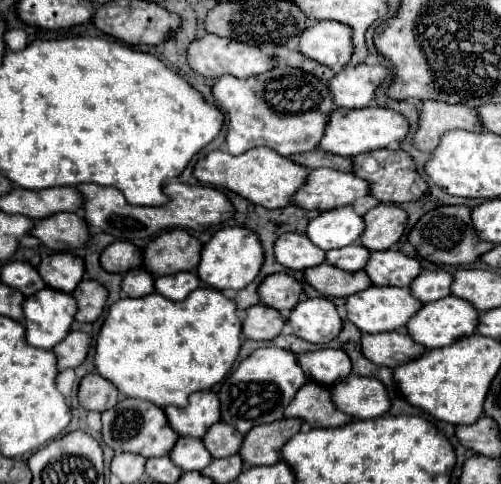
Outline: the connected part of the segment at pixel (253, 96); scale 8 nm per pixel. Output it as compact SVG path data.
M277 66L271 72L249 78L221 76L213 86L213 96L229 114L227 146L231 154L243 154L257 146L273 148L281 156L311 152L319 146L325 124L335 110L329 82L289 66Z

